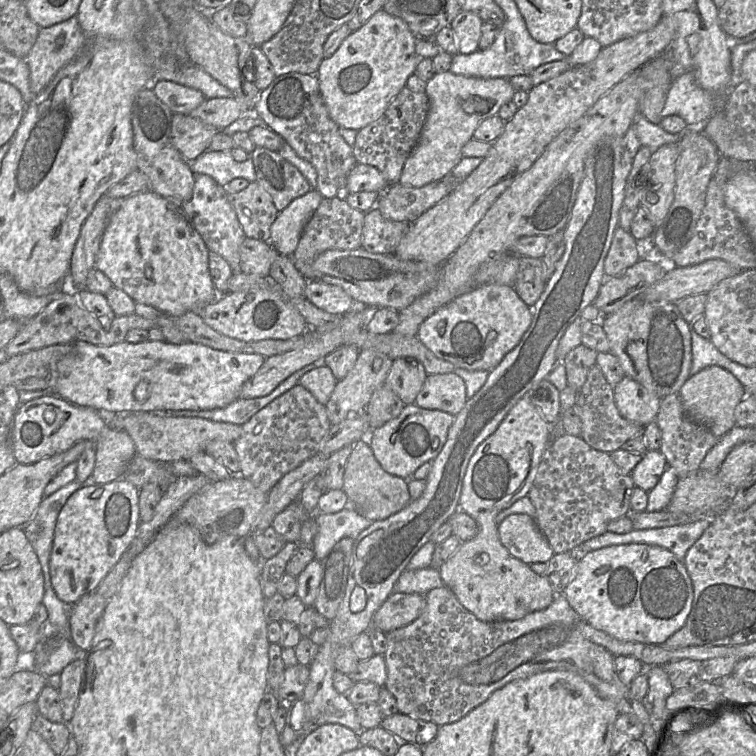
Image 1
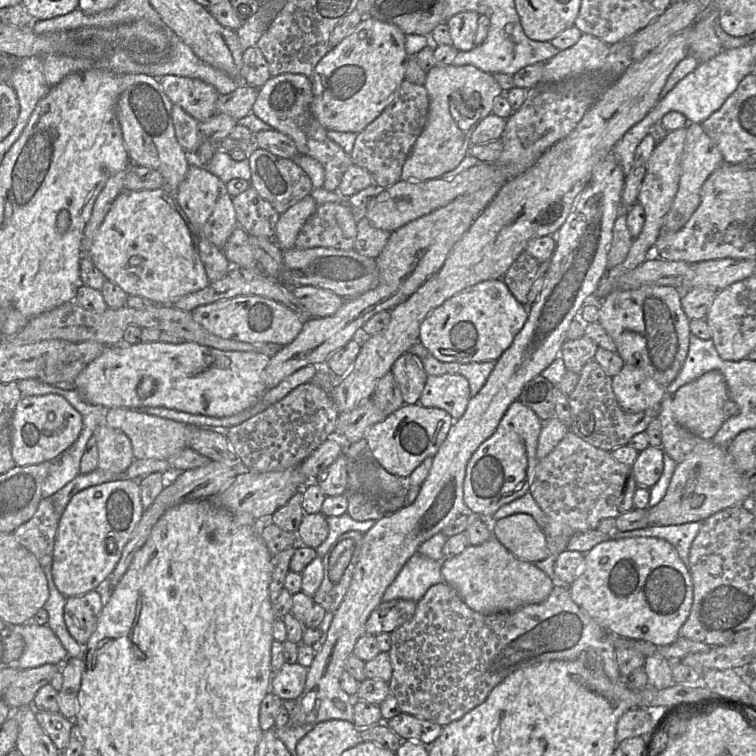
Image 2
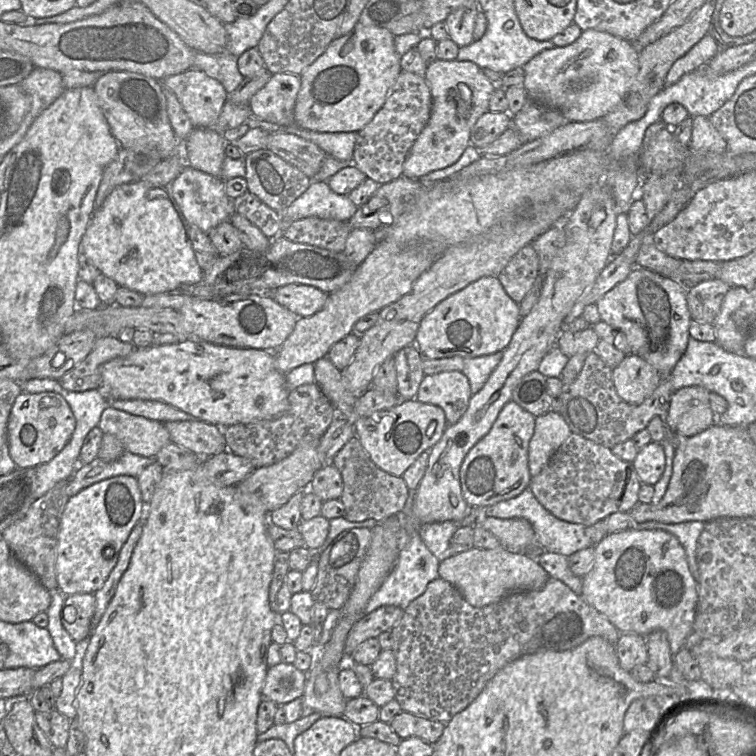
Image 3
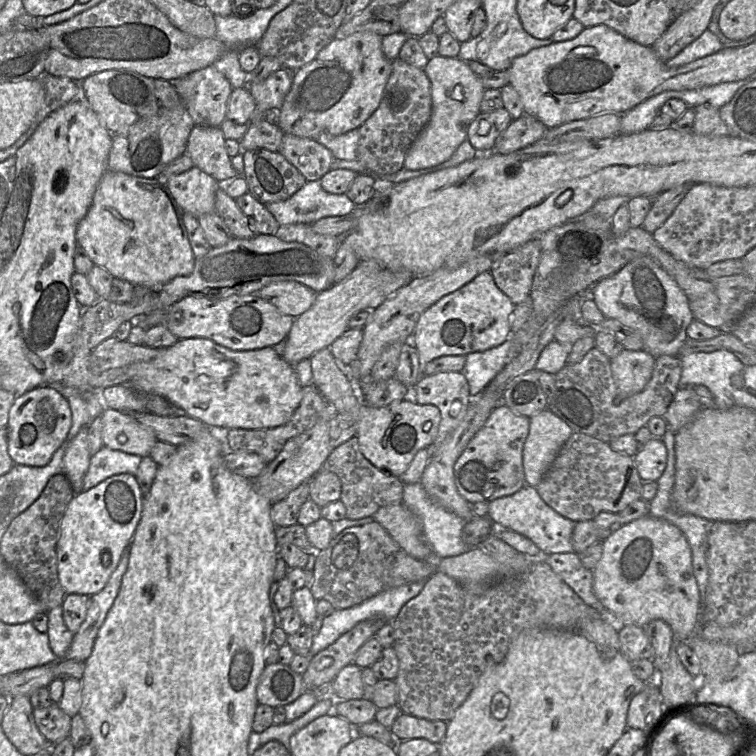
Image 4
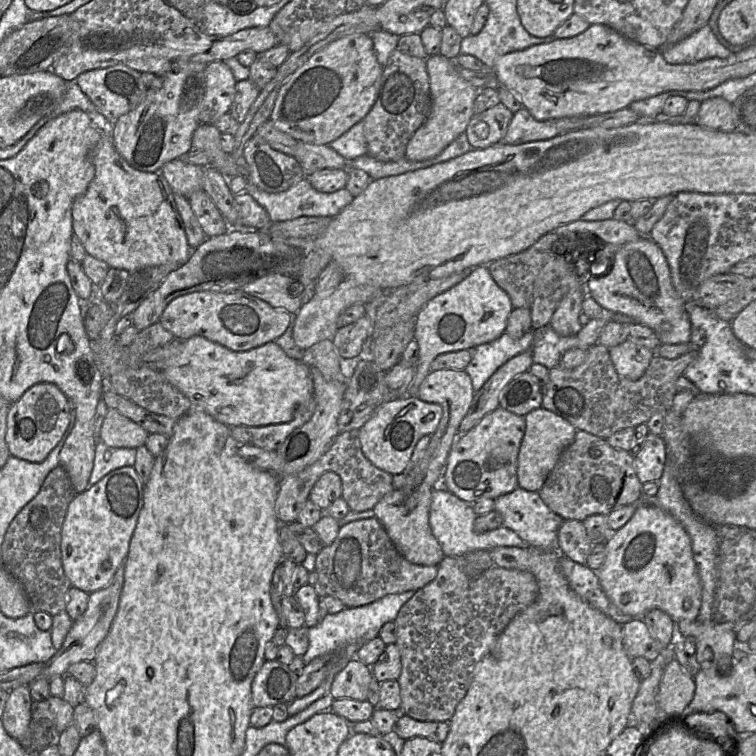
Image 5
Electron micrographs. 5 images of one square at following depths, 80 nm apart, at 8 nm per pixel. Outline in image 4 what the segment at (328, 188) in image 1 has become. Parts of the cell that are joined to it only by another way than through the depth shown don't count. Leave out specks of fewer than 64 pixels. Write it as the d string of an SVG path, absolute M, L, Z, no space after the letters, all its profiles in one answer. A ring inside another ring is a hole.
M281 68L273 72L265 80L250 82L247 85L259 112L278 113L291 88L293 73Z

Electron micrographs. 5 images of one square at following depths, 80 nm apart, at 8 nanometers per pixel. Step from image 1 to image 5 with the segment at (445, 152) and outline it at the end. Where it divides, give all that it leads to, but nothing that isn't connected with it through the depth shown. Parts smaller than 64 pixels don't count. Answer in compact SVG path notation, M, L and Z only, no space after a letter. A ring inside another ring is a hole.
M440 54L426 59L427 73L430 82L431 109L424 124L410 139L406 158L411 161L423 161L438 156L461 133L474 116L473 105L479 90L467 82L458 71L455 60Z

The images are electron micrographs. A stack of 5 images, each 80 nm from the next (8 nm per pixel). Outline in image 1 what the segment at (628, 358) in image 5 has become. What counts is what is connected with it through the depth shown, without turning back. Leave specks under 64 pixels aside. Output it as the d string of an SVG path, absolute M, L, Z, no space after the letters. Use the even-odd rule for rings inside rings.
M626 375L614 386L614 400L625 419L643 427L655 420L661 402L660 397Z

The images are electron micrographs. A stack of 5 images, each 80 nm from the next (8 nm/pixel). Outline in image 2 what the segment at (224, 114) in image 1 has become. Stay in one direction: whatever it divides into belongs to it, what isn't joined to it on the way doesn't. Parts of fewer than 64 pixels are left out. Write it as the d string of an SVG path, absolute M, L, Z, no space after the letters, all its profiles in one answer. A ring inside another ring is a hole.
M241 84L230 94L219 96L216 114L226 114L238 121L252 112L257 94L257 88Z

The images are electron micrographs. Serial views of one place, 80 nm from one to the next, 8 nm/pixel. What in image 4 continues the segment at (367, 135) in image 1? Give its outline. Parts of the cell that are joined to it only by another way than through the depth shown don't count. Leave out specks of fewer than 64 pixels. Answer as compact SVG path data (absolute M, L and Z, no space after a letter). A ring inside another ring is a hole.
M400 58L393 60L391 65L391 74L378 108L359 128L357 160L378 177L394 174L404 167L409 149L432 115L431 82L425 71Z

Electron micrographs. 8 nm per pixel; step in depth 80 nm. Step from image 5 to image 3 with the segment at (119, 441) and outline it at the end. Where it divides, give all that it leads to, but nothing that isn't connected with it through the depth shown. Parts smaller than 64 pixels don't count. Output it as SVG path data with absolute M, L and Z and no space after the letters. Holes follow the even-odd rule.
M112 406L103 411L98 426L105 434L116 436L125 450L147 458L155 458L171 442L169 432L162 422L133 415Z

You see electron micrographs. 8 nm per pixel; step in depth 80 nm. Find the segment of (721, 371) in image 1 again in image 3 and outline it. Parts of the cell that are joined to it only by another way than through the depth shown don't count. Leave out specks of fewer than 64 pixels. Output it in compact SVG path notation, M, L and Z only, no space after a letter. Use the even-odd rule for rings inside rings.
M700 386L677 390L665 415L668 430L680 438L691 437L717 422L709 401L710 391Z

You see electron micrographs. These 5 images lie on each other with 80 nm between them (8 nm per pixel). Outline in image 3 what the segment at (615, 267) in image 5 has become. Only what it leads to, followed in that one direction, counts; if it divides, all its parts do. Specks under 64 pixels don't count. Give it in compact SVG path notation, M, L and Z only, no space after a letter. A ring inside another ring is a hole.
M636 267L628 277L604 294L596 303L601 320L625 334L631 353L652 365L661 375L670 375L684 354L688 341L691 315L686 290L652 270Z

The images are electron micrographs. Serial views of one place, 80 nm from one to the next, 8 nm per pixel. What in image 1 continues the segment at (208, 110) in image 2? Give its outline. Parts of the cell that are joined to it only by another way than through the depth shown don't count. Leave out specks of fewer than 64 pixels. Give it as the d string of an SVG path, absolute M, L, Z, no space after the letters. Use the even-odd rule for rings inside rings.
M158 80L152 85L155 95L173 114L189 115L206 98L197 89L170 80Z

